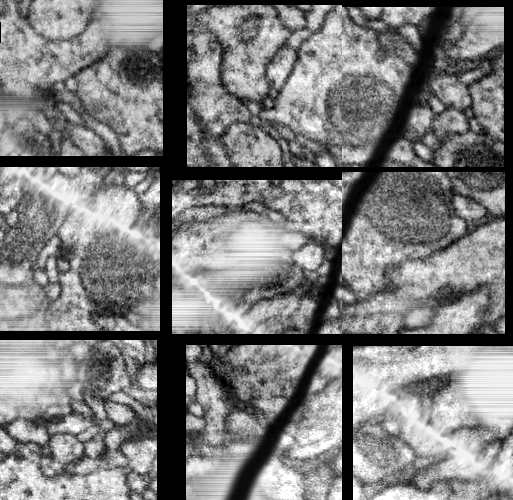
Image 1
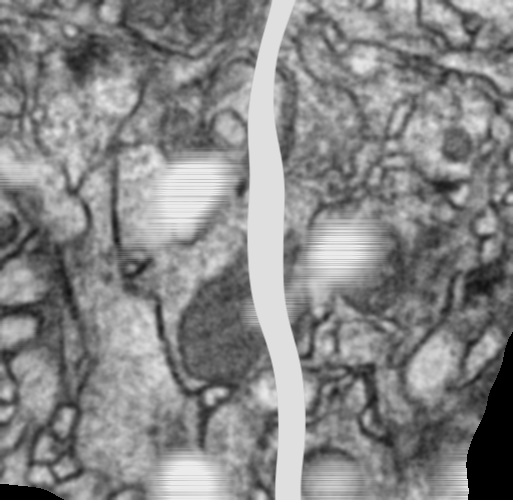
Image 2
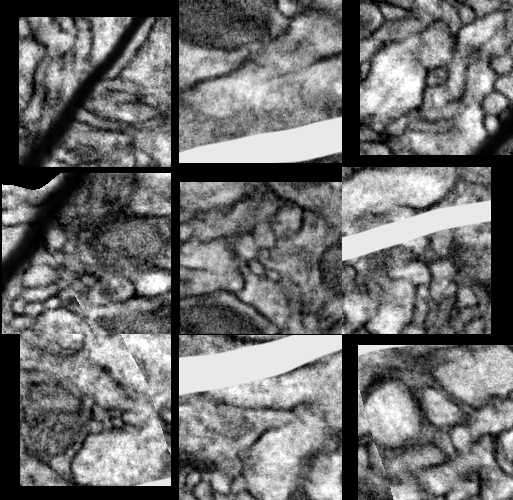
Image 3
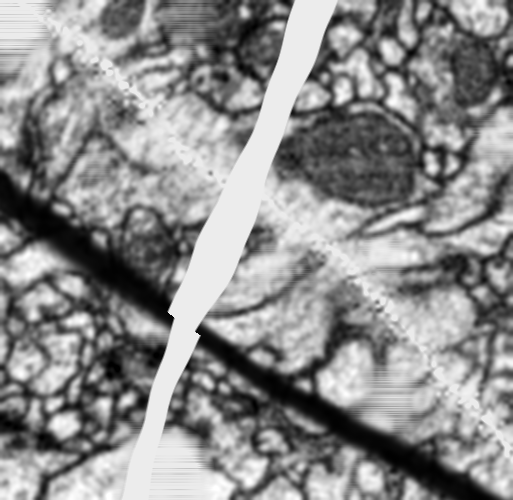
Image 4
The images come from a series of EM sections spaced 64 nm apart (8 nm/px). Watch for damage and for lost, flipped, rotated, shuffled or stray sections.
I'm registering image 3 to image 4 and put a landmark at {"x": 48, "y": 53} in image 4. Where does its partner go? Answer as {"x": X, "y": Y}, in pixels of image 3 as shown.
{"x": 478, "y": 110}

